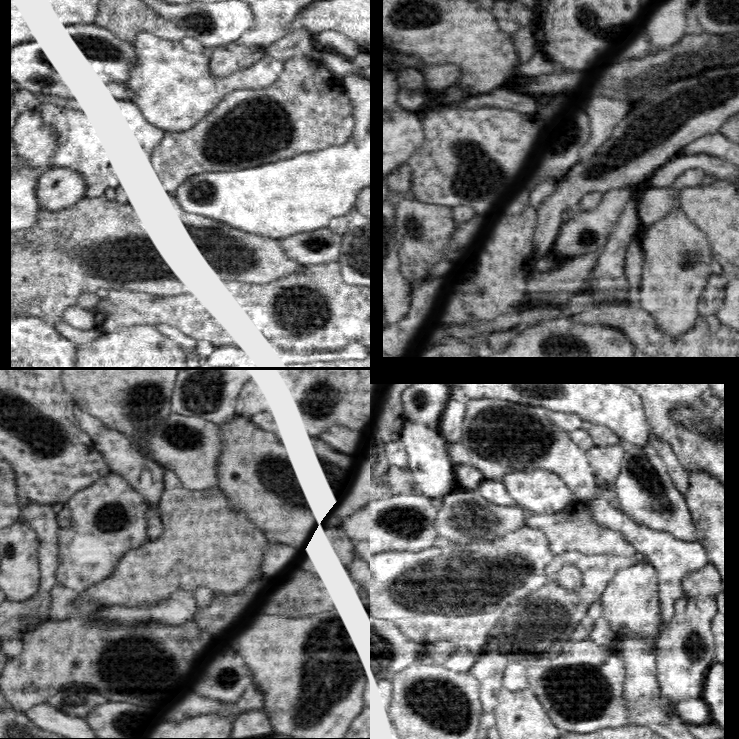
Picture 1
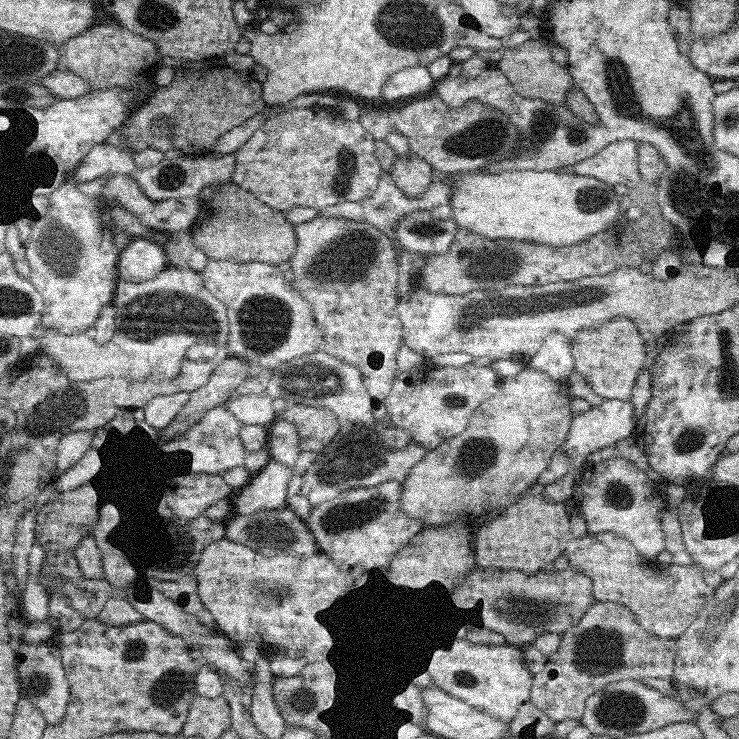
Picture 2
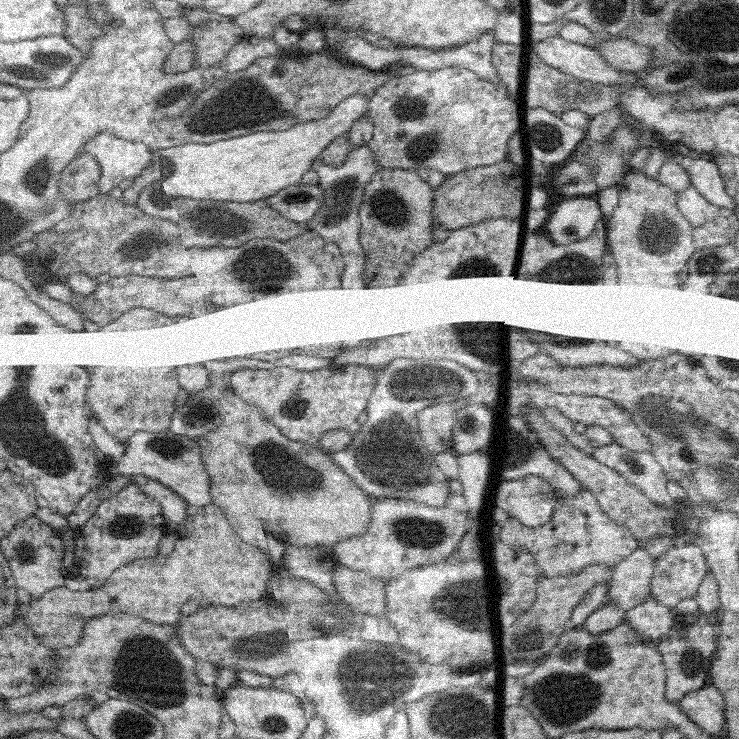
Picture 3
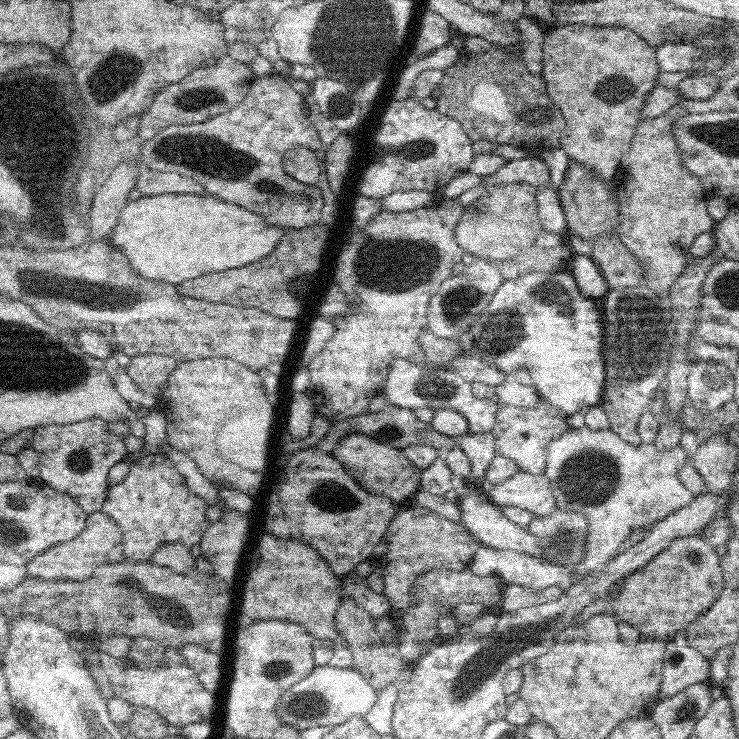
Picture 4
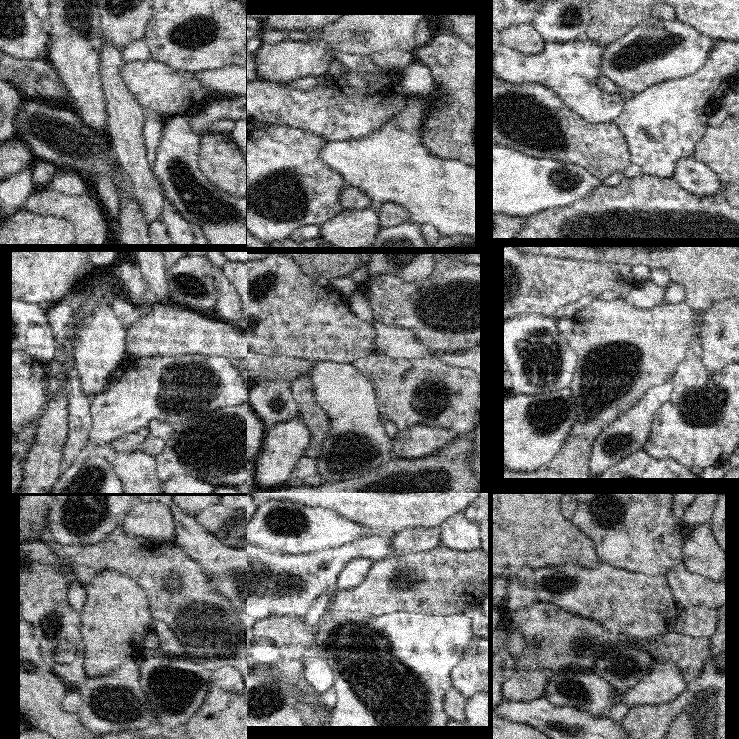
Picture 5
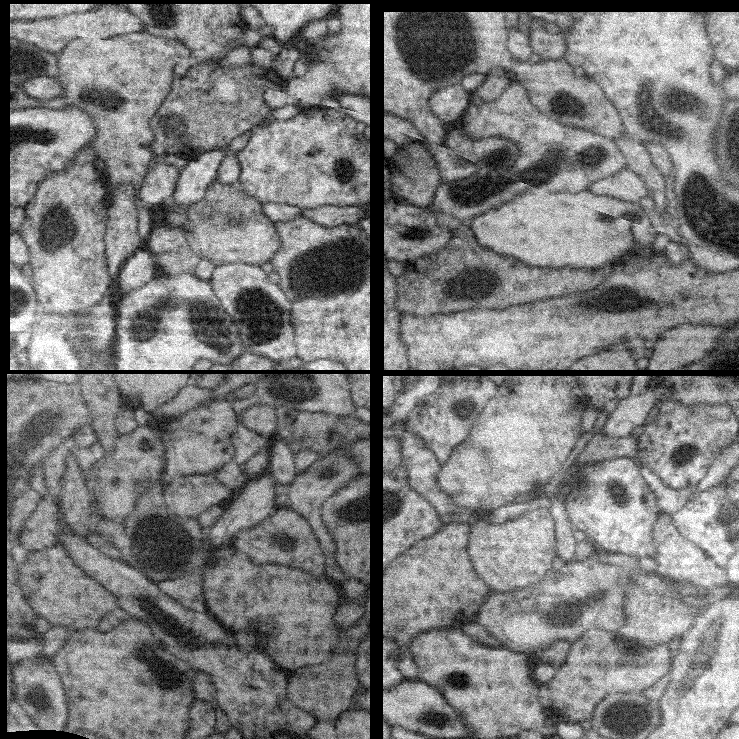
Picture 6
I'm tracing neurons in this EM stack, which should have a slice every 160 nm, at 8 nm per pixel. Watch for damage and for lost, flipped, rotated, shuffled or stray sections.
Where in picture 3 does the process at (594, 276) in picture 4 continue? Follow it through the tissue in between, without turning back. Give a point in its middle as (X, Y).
(574, 218)

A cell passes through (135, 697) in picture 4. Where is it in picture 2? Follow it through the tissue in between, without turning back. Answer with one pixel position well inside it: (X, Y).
(606, 645)

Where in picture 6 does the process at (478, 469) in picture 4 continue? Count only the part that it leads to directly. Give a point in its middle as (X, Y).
(245, 442)

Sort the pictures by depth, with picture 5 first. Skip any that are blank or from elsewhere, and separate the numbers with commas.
5, 1, 3, 2, 6, 4

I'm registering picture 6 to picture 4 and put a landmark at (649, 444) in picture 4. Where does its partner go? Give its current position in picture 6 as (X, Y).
(78, 446)

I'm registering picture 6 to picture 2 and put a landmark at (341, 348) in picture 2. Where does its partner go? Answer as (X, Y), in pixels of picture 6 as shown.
(340, 349)

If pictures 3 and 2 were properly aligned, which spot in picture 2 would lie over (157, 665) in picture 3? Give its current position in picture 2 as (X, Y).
(590, 639)

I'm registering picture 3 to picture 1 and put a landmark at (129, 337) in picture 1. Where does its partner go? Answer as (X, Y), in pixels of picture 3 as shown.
(130, 321)

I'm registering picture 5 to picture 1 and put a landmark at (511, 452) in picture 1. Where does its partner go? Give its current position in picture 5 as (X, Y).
(215, 462)

